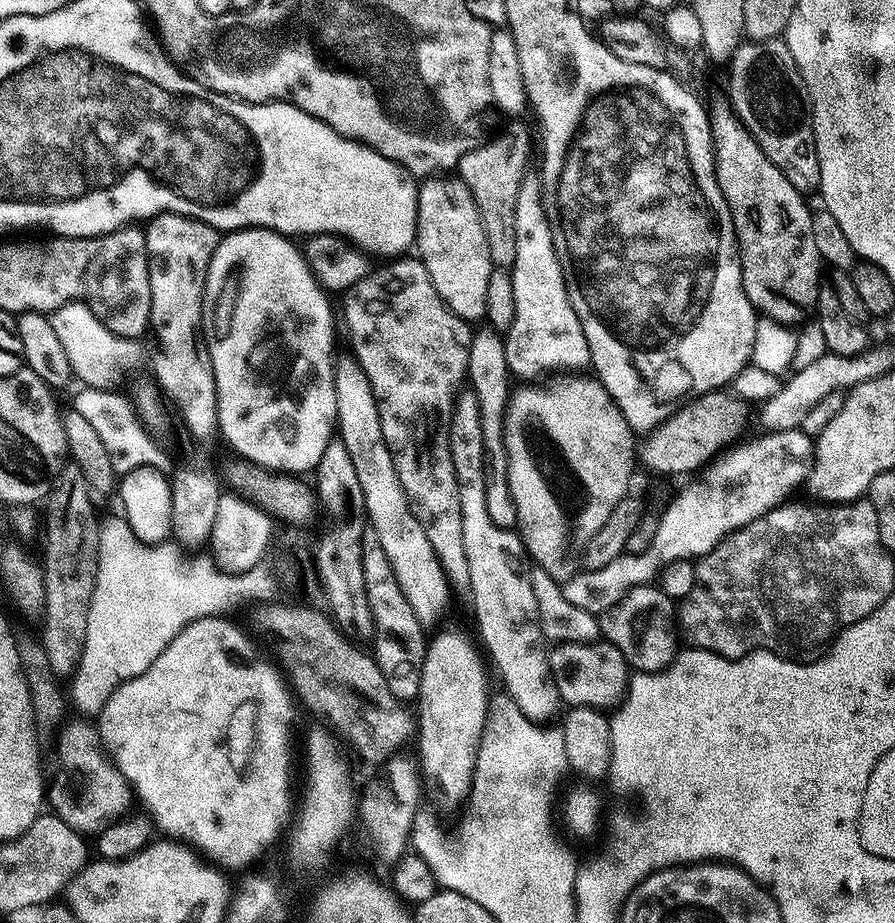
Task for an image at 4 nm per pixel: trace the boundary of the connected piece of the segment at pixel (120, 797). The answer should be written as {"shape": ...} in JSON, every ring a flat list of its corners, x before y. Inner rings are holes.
{"shape":[[68,722,60,729,58,749,60,774,53,786,51,783,51,786,47,789,46,800,49,805,52,803,51,811,59,816,62,822,85,837,95,838,116,820,125,819,133,811,134,793,127,778,116,769,116,765,109,760,107,752,101,747,99,731,93,725,92,728,88,725,91,723,80,723,84,724,70,724]]}

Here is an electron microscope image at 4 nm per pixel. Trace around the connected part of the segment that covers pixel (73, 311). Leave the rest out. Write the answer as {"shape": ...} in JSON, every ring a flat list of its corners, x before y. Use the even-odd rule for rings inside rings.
{"shape":[[79,302,63,304,50,319,54,326,54,334,58,334,58,342,62,342,62,350,66,350,66,358,70,358,72,375,81,385,94,388,113,389,114,380,120,371,132,360,138,346,136,340,127,340,114,334,95,316,86,305]]}

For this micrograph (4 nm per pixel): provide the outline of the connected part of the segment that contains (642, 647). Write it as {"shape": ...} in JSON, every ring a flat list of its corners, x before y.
{"shape":[[654,584,632,587,619,603,599,617,603,639,622,650,624,660,636,672,659,672,672,663,674,646,674,602]]}

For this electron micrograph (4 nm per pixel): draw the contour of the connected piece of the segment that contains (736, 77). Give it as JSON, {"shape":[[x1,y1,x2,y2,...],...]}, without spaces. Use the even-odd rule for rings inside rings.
{"shape":[[780,38,745,42,732,56,726,71,726,99,746,130,750,130,766,158,770,158,770,162,786,174,794,190,802,194,819,193,820,167,812,129,812,103,806,82,796,69,794,54,790,54,787,44]]}

